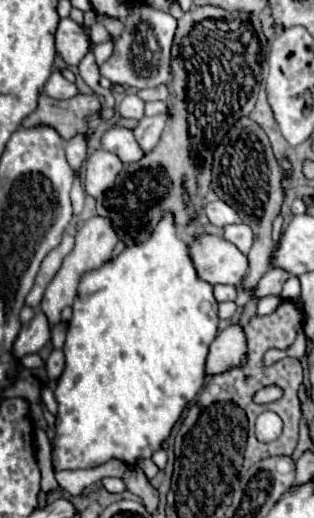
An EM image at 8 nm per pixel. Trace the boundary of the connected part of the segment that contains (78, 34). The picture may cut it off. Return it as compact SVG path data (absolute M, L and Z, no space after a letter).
M62 18L56 30L56 51L62 54L66 64L80 64L80 60L90 52L90 38L84 26L76 24L72 18Z

